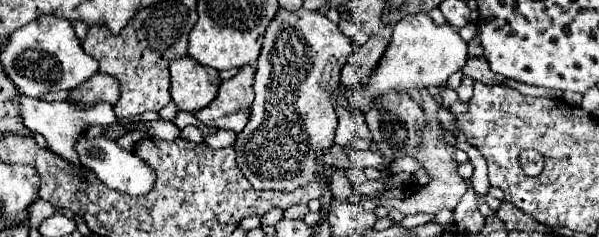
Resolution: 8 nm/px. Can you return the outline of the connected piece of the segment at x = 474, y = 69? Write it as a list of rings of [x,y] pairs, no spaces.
[[[484,56],[480,58],[468,58],[466,66],[460,68],[460,72],[472,80],[478,80],[478,82],[484,82],[484,84],[502,84],[502,78],[500,74],[494,74],[486,62]]]

